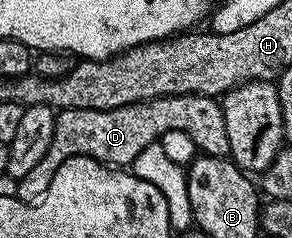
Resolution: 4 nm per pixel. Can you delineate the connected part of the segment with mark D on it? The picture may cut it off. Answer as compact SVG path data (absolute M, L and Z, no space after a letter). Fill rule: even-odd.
M172 95L152 99L150 103L136 103L106 111L71 109L58 114L55 133L51 137L51 145L47 145L47 153L43 153L43 161L39 161L27 177L17 180L17 199L24 203L36 203L47 193L55 177L55 169L76 155L86 155L106 165L132 165L147 145L158 142L161 135L168 131L187 133L187 137L195 141L198 152L214 157L229 155L223 109L211 95Z

